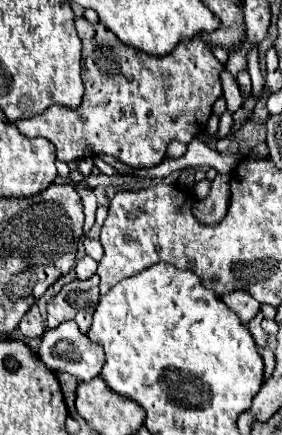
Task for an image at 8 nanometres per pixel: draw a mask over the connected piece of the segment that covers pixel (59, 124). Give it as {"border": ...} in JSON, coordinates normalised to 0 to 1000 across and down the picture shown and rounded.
{"border":[[[270,41],[270,69],[291,92],[291,184],[298,184],[298,234],[270,253],[227,244],[177,244],[163,257],[57,280],[64,299],[99,317],[170,317],[199,336],[206,368],[248,372],[305,359],[348,359],[355,349],[404,359],[454,386],[532,386],[582,368],[589,336],[610,322],[667,331],[681,317],[730,299],[730,280],[752,262],[752,239],[787,221],[773,170],[794,152],[766,138],[752,115],[709,92],[645,92],[596,129],[511,124],[468,106],[447,106],[397,78],[362,51],[319,55],[305,41]]]}

